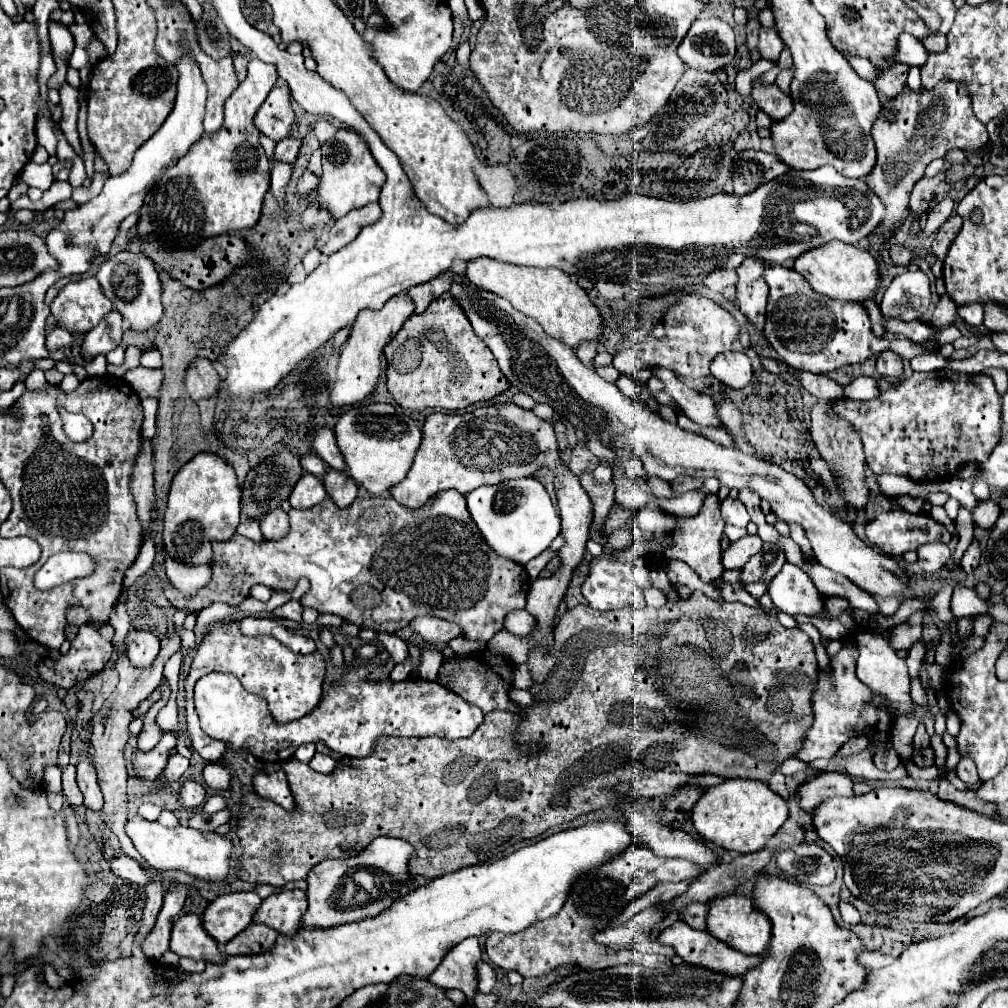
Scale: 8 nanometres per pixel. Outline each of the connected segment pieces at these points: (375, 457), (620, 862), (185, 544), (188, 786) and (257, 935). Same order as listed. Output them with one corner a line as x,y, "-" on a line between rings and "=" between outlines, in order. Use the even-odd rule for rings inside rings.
383,402
359,404
347,410
335,424
335,436
347,466
347,474
375,496
387,492
391,486
403,480
421,444
421,428
417,422
=
631,844
625,852
617,854
607,864
601,864
595,870
585,872
575,880
567,902
563,908
547,918
531,924
523,932
517,934
489,934
487,938
487,954
493,964
515,970
521,976
543,976
561,964
573,964
587,970
607,968
615,964
631,962
637,954
631,952
609,952
605,946
595,944
593,932
605,928
605,924
615,918
631,900
649,892
659,882
685,882
693,880
701,874
701,868
687,860
663,860
657,858
647,846
=
199,452
179,468
165,508
165,552
185,564
209,564
213,540
229,540
239,524
241,488
231,464
211,452
=
185,780
179,788
177,798
179,798
179,804
183,808
189,808
189,810
199,808
205,802
205,788
195,780
=
249,924
243,932
239,932
233,940
225,944
225,952
231,956
237,954
257,954
271,948
277,940
279,932
275,928
267,928
263,924

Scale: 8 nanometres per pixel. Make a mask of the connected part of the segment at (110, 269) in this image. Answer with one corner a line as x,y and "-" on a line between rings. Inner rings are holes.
117,252
109,256
99,266
99,272
95,274
99,280
105,296
113,302
113,306
123,314
125,326
145,332
151,326
155,326
163,316
163,304
161,304
161,278
155,262
151,262
141,252

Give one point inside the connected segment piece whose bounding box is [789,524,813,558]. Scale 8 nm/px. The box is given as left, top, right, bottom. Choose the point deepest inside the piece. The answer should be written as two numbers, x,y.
796,532

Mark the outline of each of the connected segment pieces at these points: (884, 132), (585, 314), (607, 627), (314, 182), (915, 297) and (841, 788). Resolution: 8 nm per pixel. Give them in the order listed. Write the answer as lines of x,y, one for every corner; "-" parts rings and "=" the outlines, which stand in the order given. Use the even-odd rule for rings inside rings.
941,80
933,90
919,92
905,86
899,96
883,102
879,116
873,122
871,136
877,146
877,164
865,176
865,182
887,204
887,216
883,218
883,224
869,236
871,252
877,256
893,236
893,226
907,208
909,194
915,182
923,176
927,164
955,148
965,152
979,150
983,144
987,144
989,136
987,128
973,114
969,90
951,80
=
479,258
467,262
465,274
481,290
509,300
515,310
535,318
549,336
555,336
569,348
579,348
581,342
599,340
603,336
603,318
599,308
587,296
587,292
559,268
527,268
495,262
491,258
=
693,594
687,600
681,600
677,604
667,604
659,610
655,608
621,608
611,612
599,612
589,606
575,606
567,610
559,624
555,626
555,646
549,652
535,650
527,662
535,686
529,688
529,692
541,702
541,706
529,706
525,708
525,718
517,718
509,712
489,712
485,714
483,724
475,730
473,736
461,738
461,740
443,740
443,738
379,738
373,746
373,752
365,758
353,758
351,764
337,762
335,770
331,774
319,774
309,764
303,764
295,758
291,758
285,764
289,788
295,800
293,810
285,810
274,802
264,799
256,793
241,798
241,808
237,814
237,838
241,842
243,854
239,860
239,868
235,868
235,874
239,880
253,882
253,884
269,884
269,886
285,886
293,880
305,880
307,872
327,858
349,858
359,854
365,846
369,846
377,836
391,836
407,840
411,846
415,846
411,858
409,858
409,874
411,876
423,876
423,878
435,878
443,876
447,872
455,872
463,866
489,862
493,858
499,858
507,854
511,846
515,846
521,840
537,838
545,830
559,826
563,822
575,820
583,814
589,814
593,810
613,806
615,794
611,794
611,786
619,782
631,782
633,784
633,796
661,796
667,798
675,794
683,784
689,784
699,774
717,774
717,776
729,776
729,778
755,778
767,782
773,772
791,756
795,758
803,748
803,736
813,724
813,690
817,686
819,666
815,658
815,646
807,634
803,634
799,628
785,628
781,622
773,616
769,616
763,608
749,608
741,602
723,602
717,604
715,600
709,600
703,594
-
523,740
535,740
543,742
543,752
539,754
527,754
523,756
519,752
519,744
=
305,172
305,174
299,178
297,188
299,188
301,194
309,194
310,192
317,190
318,184
319,180
313,176
313,172
=
905,272
895,276
891,286
885,290
881,300
881,312
889,318
915,320
923,318
931,304
931,288
929,278
917,272
=
823,772
817,778
799,786
797,794
799,794
801,808
807,812
813,812
821,802
825,802
829,798
829,794
853,796
853,780
845,774

